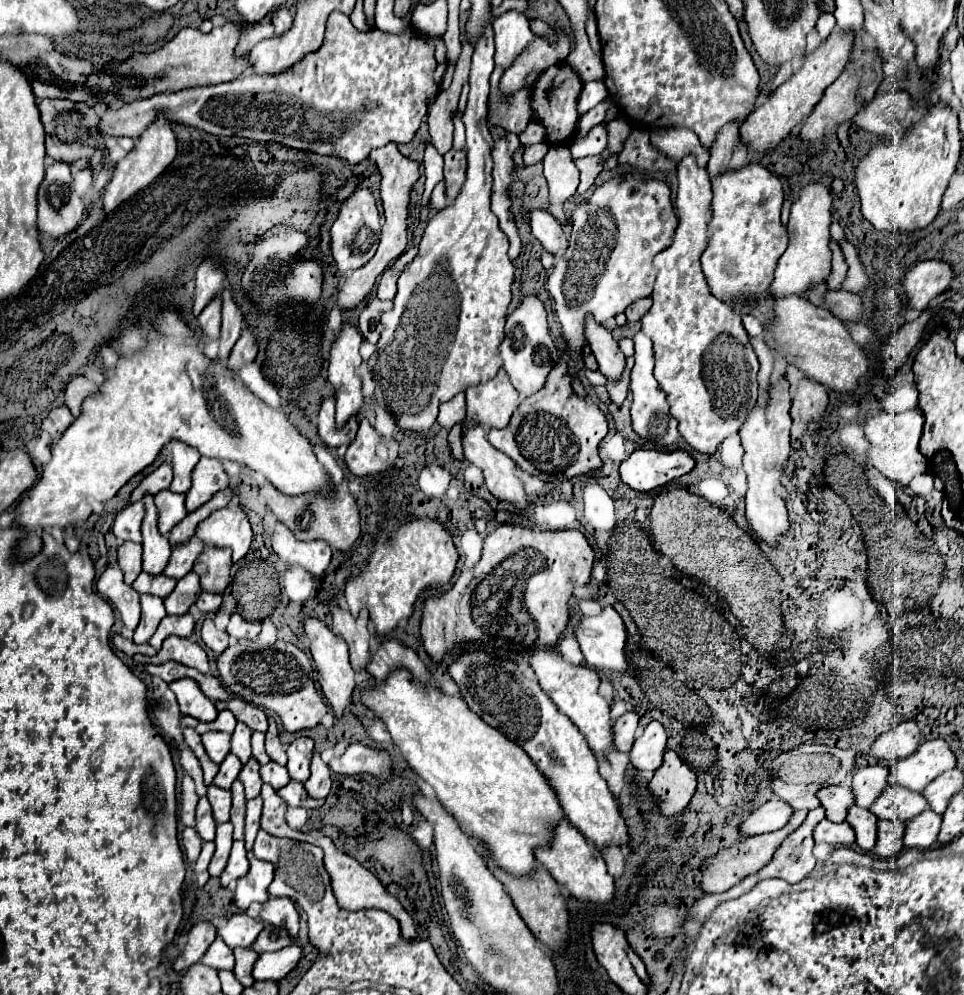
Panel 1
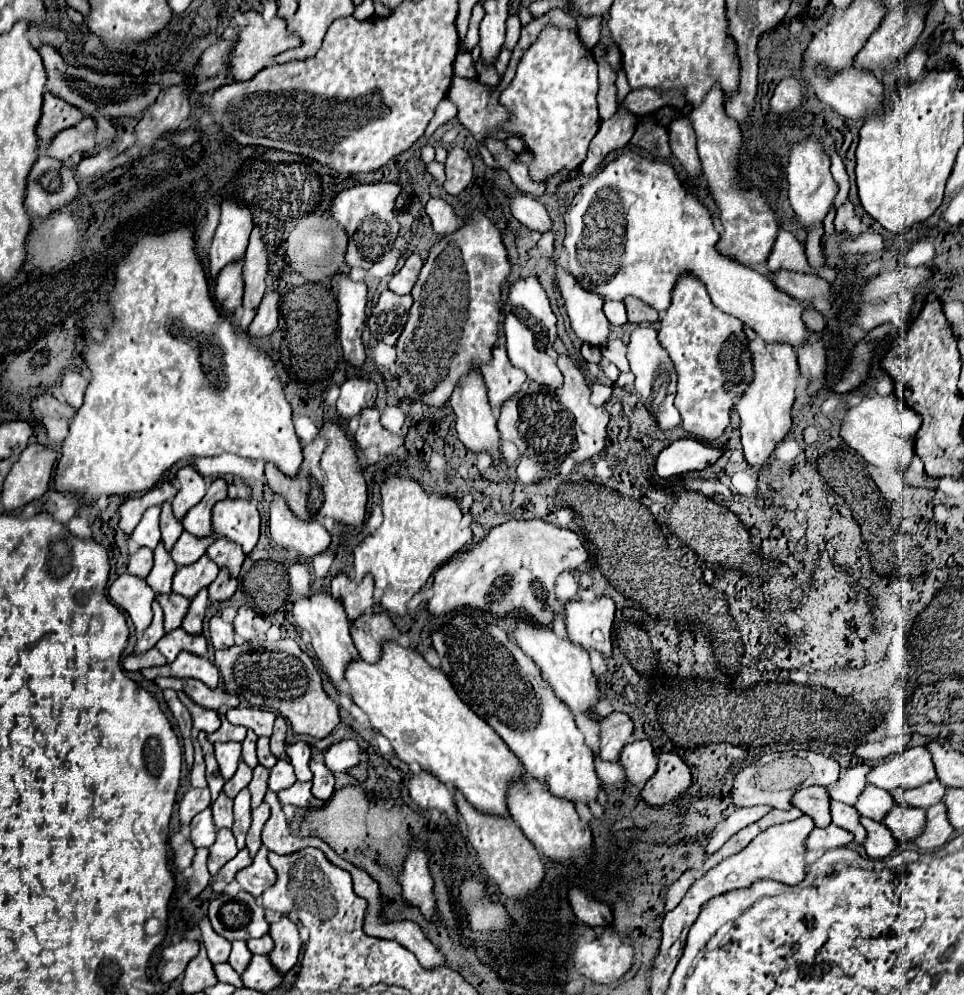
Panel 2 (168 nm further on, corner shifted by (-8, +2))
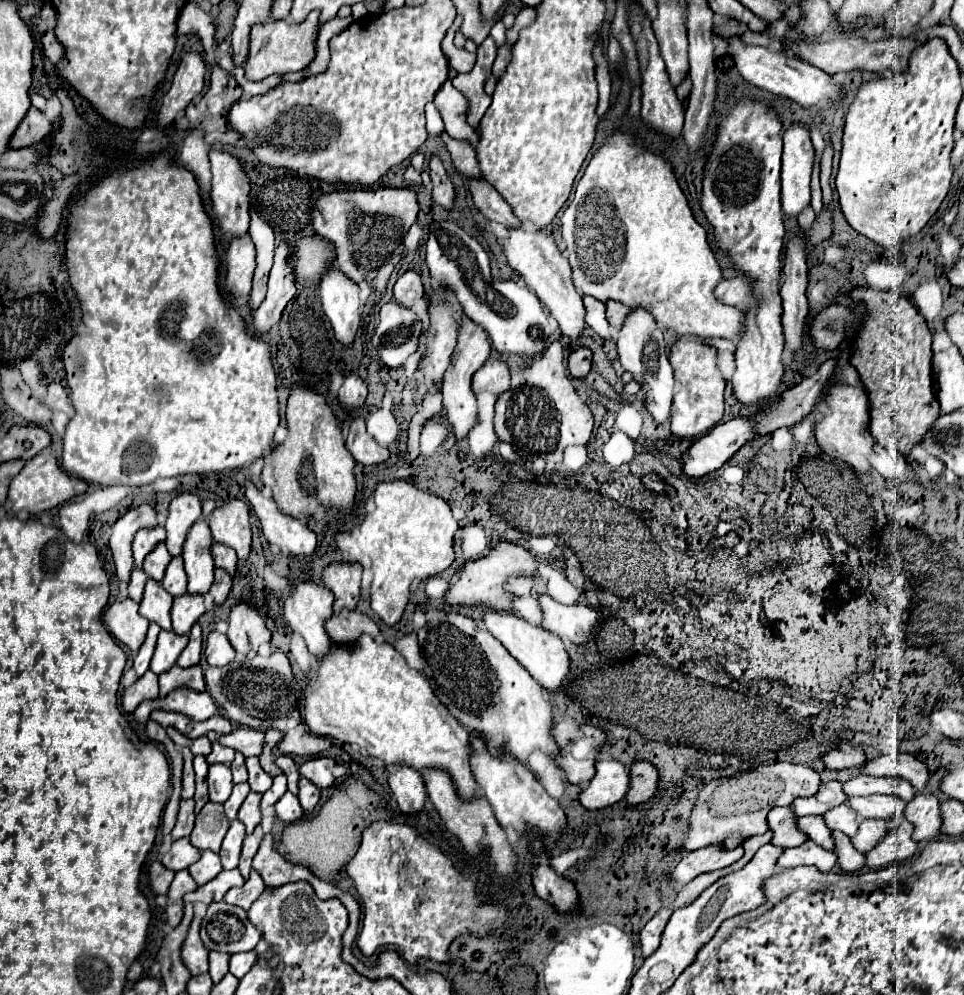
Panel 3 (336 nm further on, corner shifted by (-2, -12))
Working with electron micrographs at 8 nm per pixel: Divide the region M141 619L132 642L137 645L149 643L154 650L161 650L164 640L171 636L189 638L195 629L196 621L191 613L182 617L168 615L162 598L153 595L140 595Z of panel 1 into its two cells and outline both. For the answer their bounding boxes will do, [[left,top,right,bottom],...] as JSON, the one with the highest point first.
[[132,595,168,645],[148,613,196,650]]

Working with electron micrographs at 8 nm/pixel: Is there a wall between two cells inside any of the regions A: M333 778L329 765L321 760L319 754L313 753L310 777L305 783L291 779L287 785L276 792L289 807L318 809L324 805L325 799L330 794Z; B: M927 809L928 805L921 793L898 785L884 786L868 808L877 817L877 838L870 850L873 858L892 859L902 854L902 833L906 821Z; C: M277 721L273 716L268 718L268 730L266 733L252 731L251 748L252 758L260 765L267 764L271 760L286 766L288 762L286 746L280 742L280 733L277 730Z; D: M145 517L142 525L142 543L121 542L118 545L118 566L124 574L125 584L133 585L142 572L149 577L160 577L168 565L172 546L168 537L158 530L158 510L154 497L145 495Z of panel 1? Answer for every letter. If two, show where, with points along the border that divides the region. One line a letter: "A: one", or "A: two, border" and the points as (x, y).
A: two, border (304, 783), (304, 790), (310, 797), (324, 799)
B: two, border (877, 819), (891, 821), (904, 823)
C: two, border (265, 733), (265, 751), (271, 759)
D: two, border (142, 543), (141, 557), (142, 570)

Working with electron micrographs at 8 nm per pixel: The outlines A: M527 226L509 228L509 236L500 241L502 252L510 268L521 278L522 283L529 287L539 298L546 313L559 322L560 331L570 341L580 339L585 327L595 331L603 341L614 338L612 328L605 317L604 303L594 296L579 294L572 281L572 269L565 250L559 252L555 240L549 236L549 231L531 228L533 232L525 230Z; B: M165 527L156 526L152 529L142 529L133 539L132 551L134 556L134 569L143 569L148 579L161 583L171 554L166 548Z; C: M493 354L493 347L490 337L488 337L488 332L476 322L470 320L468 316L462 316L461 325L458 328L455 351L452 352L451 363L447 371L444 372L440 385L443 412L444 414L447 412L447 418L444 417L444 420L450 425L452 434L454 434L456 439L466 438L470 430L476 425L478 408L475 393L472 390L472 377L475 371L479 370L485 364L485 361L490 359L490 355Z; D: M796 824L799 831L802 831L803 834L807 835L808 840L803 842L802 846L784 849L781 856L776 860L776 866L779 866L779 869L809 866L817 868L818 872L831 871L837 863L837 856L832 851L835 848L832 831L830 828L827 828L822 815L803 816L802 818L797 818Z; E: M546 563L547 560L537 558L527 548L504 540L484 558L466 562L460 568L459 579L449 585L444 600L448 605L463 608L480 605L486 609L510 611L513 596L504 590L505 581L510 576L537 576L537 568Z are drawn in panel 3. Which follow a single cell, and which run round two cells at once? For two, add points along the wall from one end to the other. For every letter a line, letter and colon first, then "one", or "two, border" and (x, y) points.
A: two, border (582, 295), (581, 299), (584, 306), (584, 322), (586, 326)
B: two, border (164, 543), (160, 542), (144, 558), (141, 564), (142, 568)
C: one
D: two, border (808, 840), (820, 846), (831, 851)
E: one

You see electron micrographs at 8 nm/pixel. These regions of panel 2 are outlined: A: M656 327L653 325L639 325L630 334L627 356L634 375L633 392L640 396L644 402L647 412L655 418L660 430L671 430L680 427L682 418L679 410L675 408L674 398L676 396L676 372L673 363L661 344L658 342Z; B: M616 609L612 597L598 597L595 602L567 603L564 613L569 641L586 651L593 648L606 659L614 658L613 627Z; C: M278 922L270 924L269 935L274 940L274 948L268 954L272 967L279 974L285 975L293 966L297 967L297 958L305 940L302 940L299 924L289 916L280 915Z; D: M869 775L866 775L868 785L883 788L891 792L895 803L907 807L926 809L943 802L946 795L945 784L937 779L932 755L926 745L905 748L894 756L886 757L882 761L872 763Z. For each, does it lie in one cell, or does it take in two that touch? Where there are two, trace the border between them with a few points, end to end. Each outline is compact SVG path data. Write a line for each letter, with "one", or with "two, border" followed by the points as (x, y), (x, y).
A: one
B: one
C: one
D: two, border (936, 779), (916, 787), (896, 787), (891, 792)

